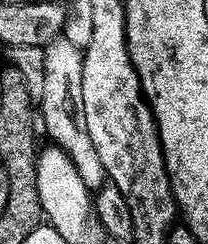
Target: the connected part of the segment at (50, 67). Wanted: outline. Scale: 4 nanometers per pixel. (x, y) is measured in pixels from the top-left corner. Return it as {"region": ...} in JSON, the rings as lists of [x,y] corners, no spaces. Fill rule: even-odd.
{"region":[[[59,36],[50,42],[44,50],[45,55],[45,86],[43,88],[42,99],[38,103],[38,113],[42,118],[42,129],[48,132],[47,140],[56,145],[74,163],[78,169],[78,175],[82,177],[82,183],[90,191],[101,189],[106,184],[102,159],[98,159],[98,151],[94,151],[94,142],[90,140],[90,131],[86,131],[86,114],[82,111],[82,63],[84,54],[74,43],[70,43],[64,36]]]}

